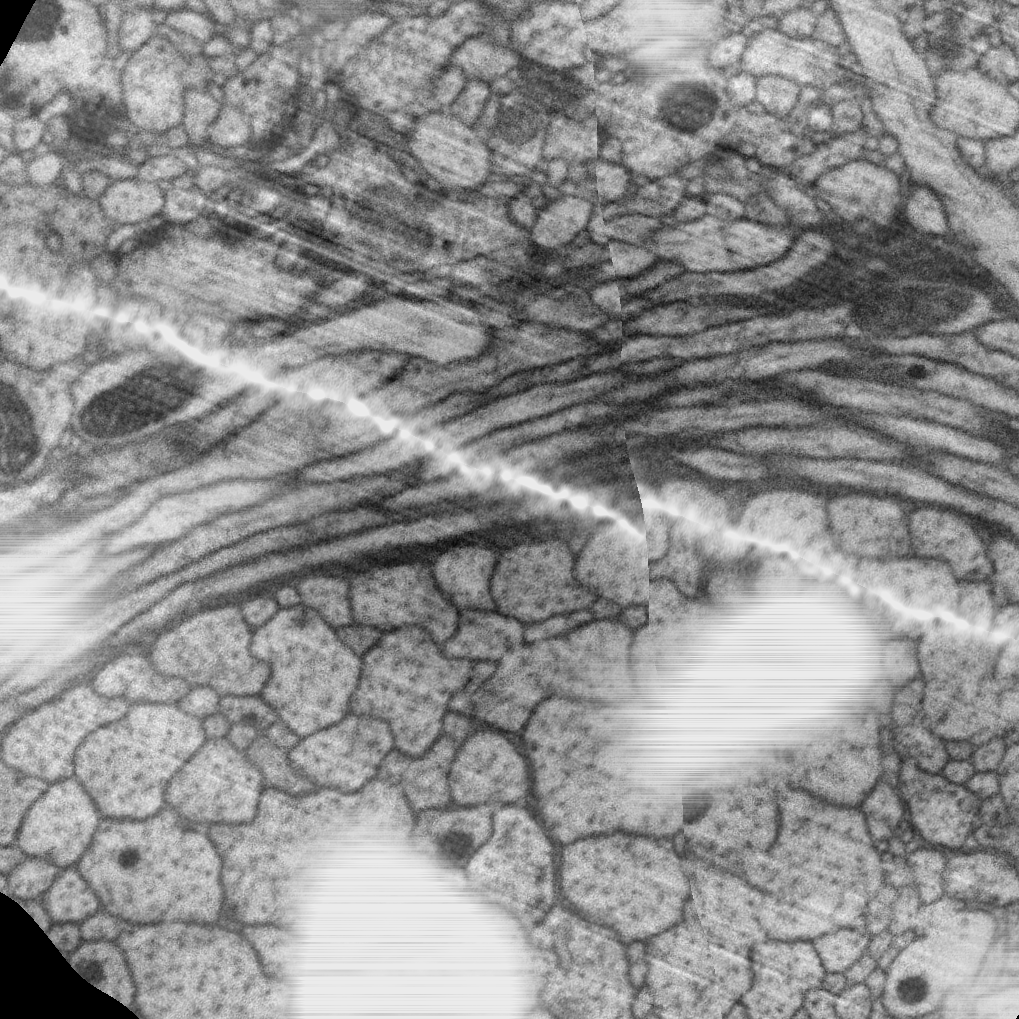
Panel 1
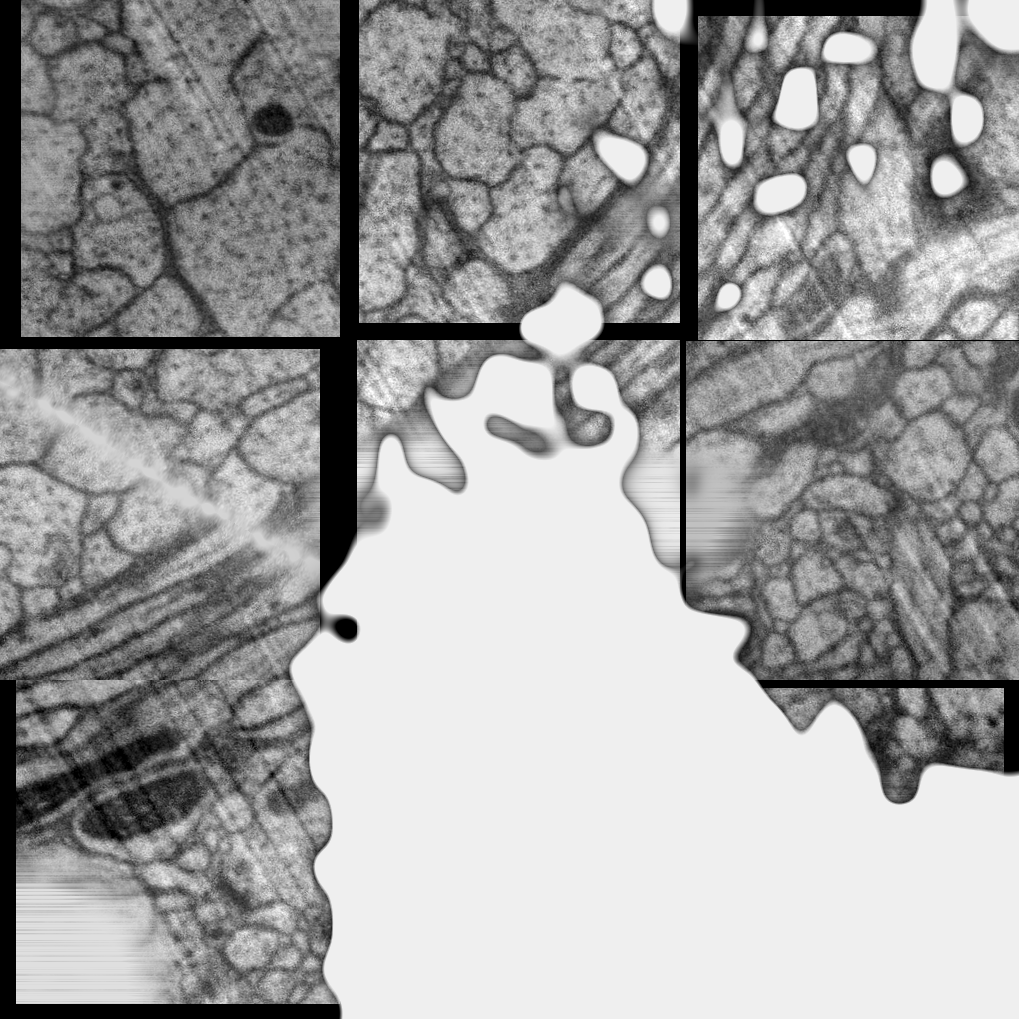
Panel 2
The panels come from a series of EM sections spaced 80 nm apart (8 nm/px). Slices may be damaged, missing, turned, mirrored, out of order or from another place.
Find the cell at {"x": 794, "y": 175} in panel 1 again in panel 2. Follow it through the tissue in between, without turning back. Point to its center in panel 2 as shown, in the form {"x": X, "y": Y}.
{"x": 847, "y": 492}

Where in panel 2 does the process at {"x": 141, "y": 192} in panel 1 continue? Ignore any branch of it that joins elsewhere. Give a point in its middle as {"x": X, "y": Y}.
{"x": 251, "y": 947}

